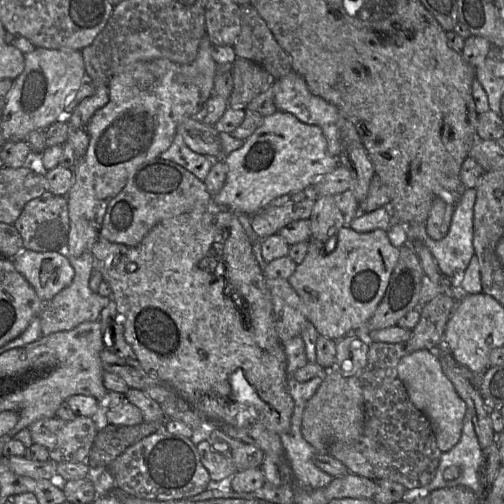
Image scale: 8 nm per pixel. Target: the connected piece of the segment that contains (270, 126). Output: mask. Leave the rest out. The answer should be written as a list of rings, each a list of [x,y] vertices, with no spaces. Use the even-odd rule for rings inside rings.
[[[280,110],[264,117],[262,125],[240,148],[224,156],[224,161],[227,165],[226,180],[213,197],[213,202],[217,208],[228,208],[250,216],[279,196],[309,189],[317,179],[339,165],[337,158],[328,153],[327,139],[320,126],[304,123],[292,113]]]

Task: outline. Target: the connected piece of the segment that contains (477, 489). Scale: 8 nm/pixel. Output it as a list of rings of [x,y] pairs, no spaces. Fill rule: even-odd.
[[[465,415],[459,442],[450,451],[442,453],[436,475],[426,486],[424,493],[442,488],[463,486],[473,491],[483,502],[487,492],[487,487],[482,486],[479,479],[479,468],[483,460],[483,449],[478,441],[471,416]],[[450,466],[460,467],[461,474],[457,479],[446,481],[443,474],[445,469]]]

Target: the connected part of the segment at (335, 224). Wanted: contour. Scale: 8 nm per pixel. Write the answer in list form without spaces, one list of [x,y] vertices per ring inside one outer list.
[[[314,196],[315,203],[309,217],[311,236],[324,242],[334,236],[345,225],[341,211],[336,207],[332,196]]]

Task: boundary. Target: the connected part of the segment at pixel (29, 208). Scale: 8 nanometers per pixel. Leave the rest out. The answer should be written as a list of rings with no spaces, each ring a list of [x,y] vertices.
[[[49,191],[44,192],[25,205],[13,225],[22,237],[24,249],[67,255],[70,220],[66,196],[54,195]]]

